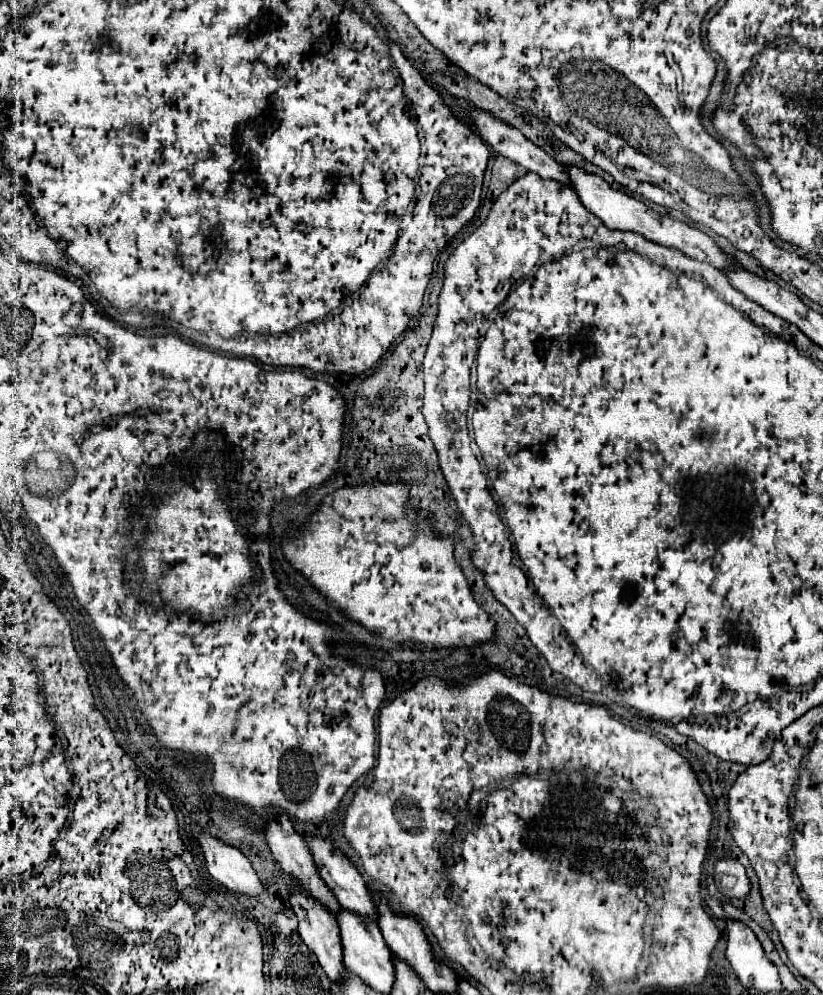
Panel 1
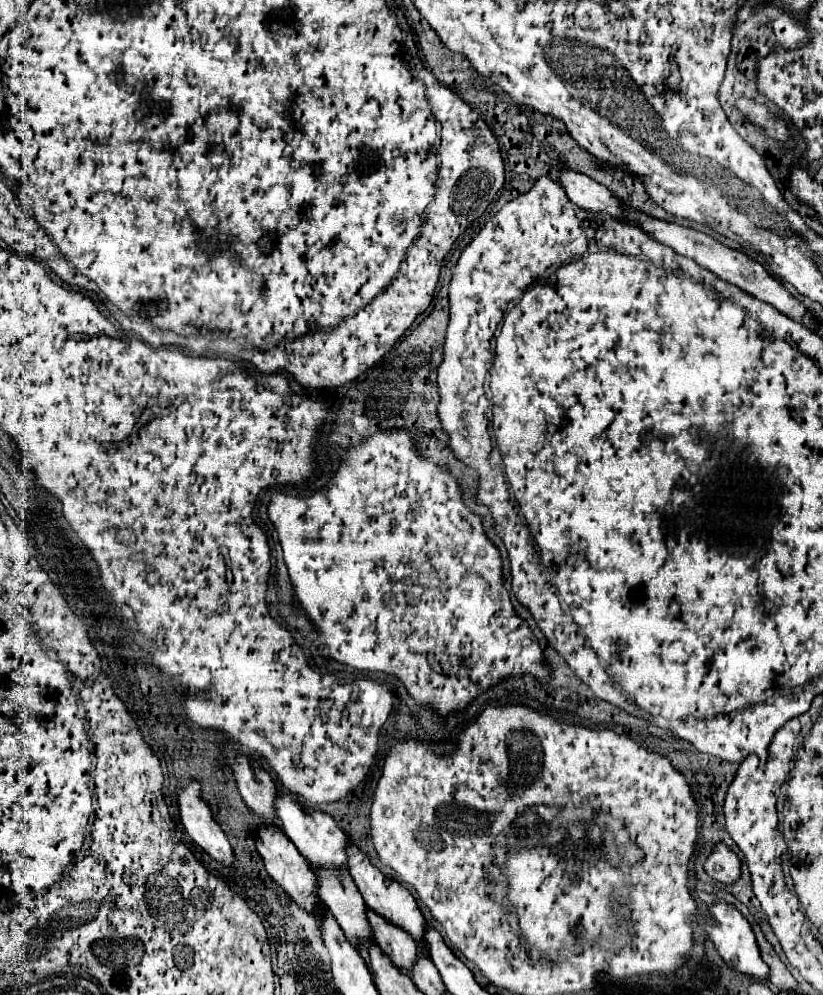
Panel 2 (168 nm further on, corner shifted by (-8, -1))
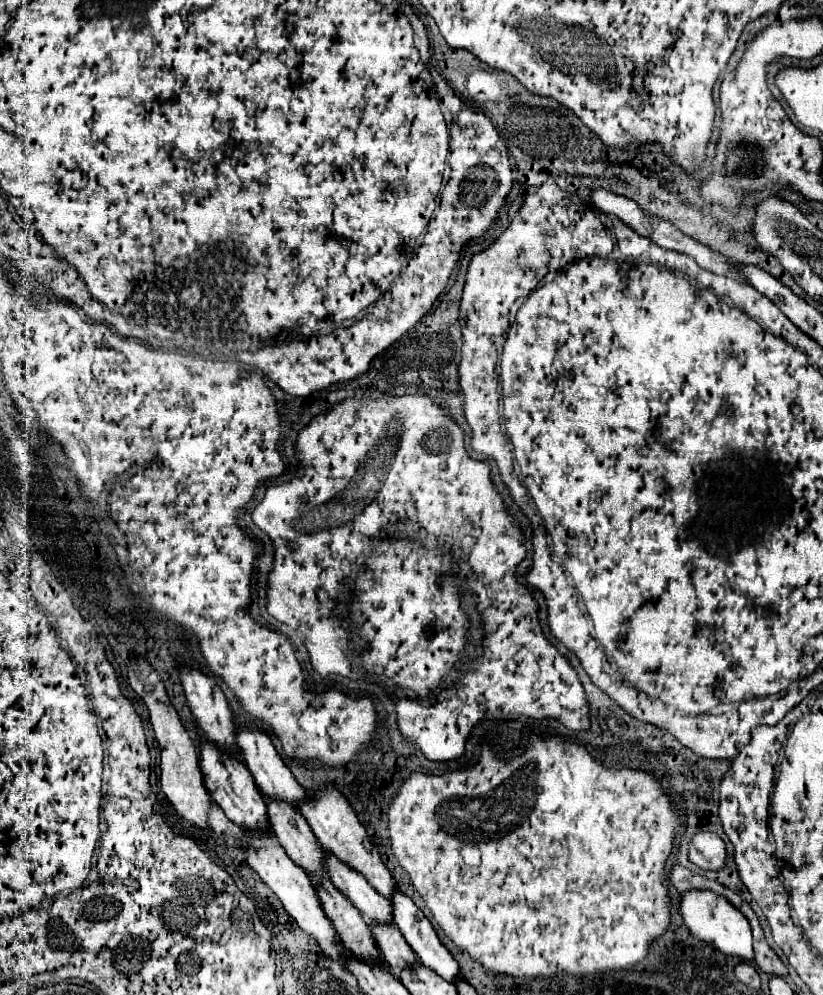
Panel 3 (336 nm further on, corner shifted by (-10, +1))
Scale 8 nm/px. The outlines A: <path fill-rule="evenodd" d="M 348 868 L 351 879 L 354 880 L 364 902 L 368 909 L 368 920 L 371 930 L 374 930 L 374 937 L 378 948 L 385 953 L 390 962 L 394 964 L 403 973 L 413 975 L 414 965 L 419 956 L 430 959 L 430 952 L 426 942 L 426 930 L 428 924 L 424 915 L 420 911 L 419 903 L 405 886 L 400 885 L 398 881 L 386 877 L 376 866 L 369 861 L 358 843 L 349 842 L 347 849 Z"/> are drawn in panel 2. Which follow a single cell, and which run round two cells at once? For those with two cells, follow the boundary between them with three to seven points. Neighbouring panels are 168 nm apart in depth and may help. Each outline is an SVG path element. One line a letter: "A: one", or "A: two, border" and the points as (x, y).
A: two, border (369, 908), (405, 930), (417, 945), (419, 955)

